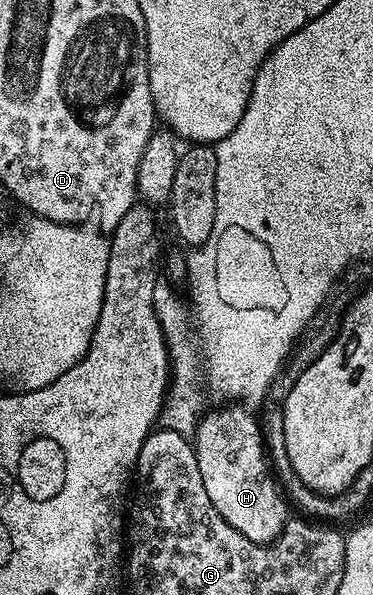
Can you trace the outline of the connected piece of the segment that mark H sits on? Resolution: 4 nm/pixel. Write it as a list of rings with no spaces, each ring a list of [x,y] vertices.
[[[241,405],[222,407],[225,407],[222,411],[206,410],[195,432],[203,486],[207,489],[207,497],[211,497],[211,505],[219,509],[219,517],[223,517],[231,529],[239,529],[247,541],[270,543],[285,530],[287,499],[271,470],[258,416]]]

